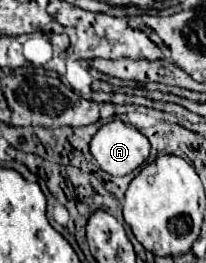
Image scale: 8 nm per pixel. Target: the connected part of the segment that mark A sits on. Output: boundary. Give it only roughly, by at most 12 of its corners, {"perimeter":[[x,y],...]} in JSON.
{"perimeter":[[114,119],[90,143],[100,169],[130,175],[150,155],[136,127]]}

